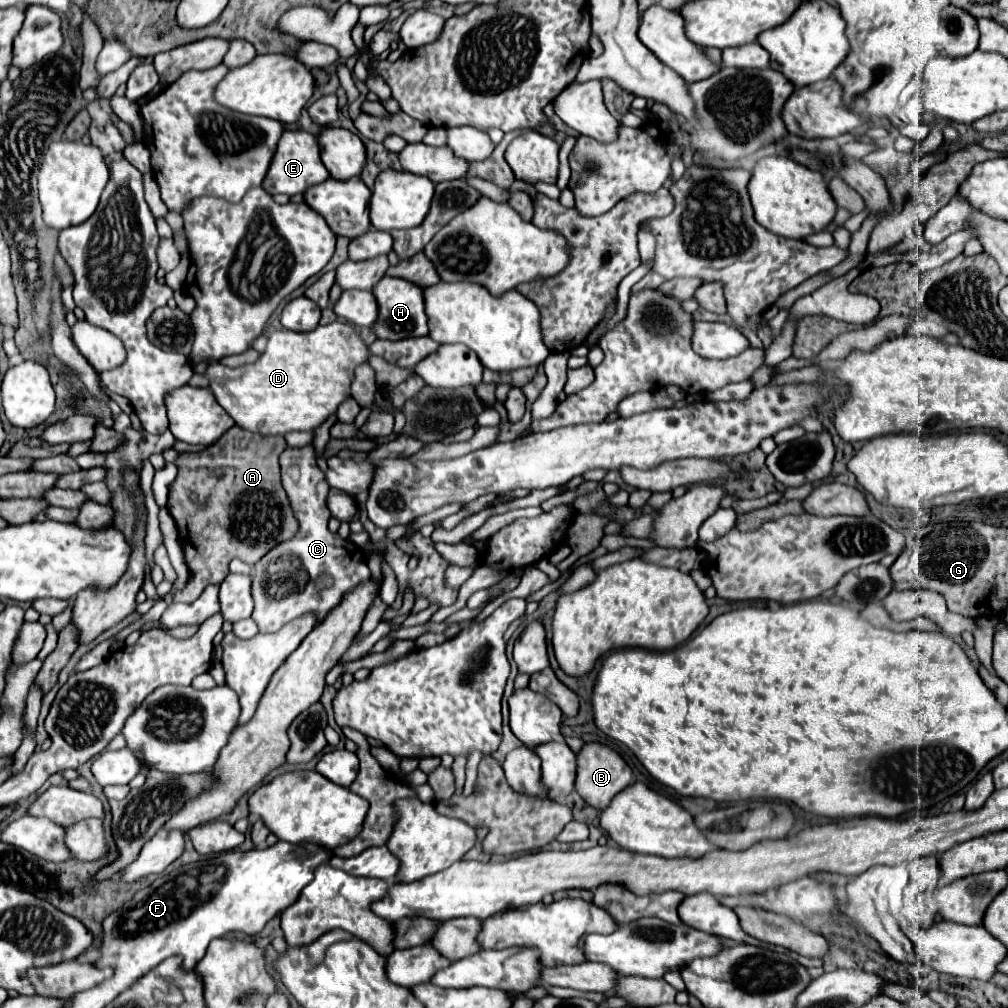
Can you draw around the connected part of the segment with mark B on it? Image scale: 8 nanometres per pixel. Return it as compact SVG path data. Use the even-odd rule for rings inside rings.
M584 744L584 748L578 752L578 774L576 774L576 792L596 810L606 810L612 798L628 788L634 782L630 766L624 762L624 758L614 752L608 746L602 744Z

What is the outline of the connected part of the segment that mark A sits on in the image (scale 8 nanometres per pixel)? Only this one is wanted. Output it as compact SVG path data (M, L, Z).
M232 426L216 444L200 452L180 452L176 458L178 476L170 486L168 512L176 520L178 540L184 548L184 560L190 570L188 586L174 596L176 602L194 602L206 586L220 584L228 574L228 562L238 558L254 566L272 548L296 536L298 522L290 500L280 484L278 456L286 448L284 436L252 434L240 426Z

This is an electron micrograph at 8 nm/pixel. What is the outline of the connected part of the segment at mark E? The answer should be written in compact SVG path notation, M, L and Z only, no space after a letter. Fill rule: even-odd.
M286 130L282 134L280 142L278 142L276 154L272 158L272 164L270 164L270 170L264 178L262 188L272 196L274 194L294 196L294 194L306 192L310 186L320 184L328 178L330 178L330 174L328 174L326 166L320 160L320 148L318 148L316 136L310 134L310 132L304 132L304 130Z

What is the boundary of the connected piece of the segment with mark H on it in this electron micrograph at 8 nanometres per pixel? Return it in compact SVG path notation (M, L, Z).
M384 276L380 284L376 284L376 290L372 294L378 300L380 316L378 322L372 326L378 338L386 340L402 340L402 338L412 338L412 336L426 336L428 334L428 318L424 312L424 290L416 284L408 284L408 280L400 278L390 278Z

